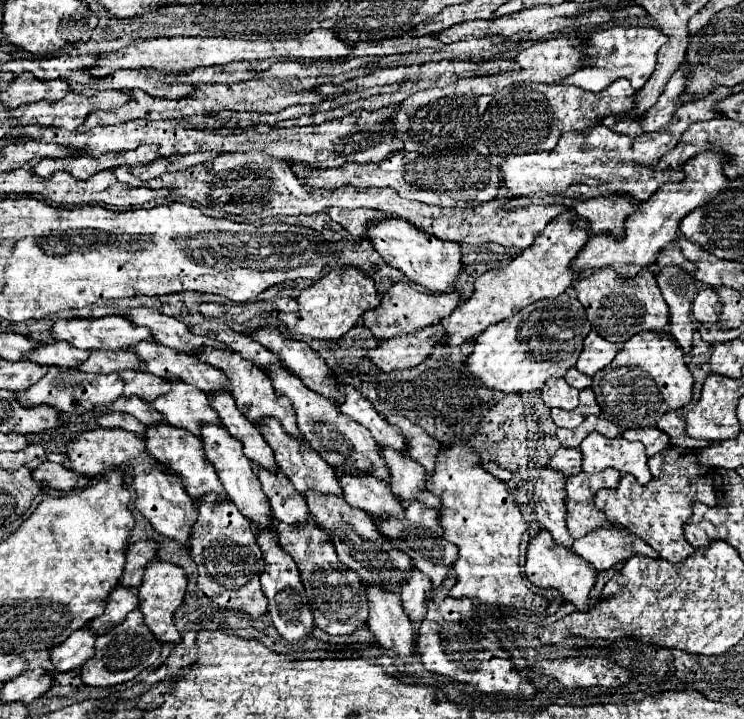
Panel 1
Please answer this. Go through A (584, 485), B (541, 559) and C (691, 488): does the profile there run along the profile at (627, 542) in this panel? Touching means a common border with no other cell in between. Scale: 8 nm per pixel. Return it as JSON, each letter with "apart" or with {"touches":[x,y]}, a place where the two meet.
{"A":{"touches":[590,532]},"B":{"touches":[584,559]},"C":{"touches":[635,537]}}

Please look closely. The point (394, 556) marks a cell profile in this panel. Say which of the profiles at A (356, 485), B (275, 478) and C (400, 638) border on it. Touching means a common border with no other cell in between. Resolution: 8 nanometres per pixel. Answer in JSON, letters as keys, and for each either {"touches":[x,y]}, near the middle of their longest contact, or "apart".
{"A":{"touches":[358,508]},"B":{"touches":[307,506]},"C":{"touches":[380,585]}}

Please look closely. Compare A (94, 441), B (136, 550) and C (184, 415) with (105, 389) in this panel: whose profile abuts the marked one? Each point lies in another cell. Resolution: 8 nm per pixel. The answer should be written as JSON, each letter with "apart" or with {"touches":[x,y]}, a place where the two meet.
{"A":"apart","B":"apart","C":"apart"}

